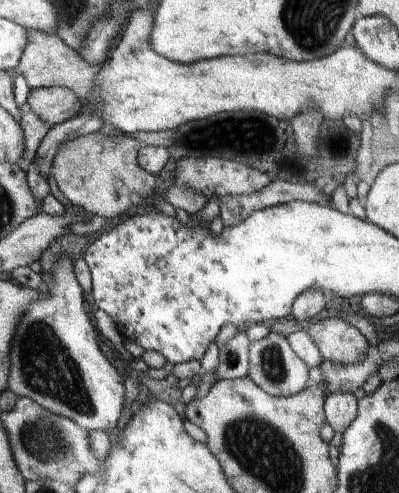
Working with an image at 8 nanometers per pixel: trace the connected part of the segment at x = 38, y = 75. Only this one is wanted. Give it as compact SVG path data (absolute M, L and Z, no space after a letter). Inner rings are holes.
M26 28L28 35L28 45L22 52L16 71L26 79L30 89L48 89L49 87L67 87L72 90L77 97L92 108L102 111L102 99L90 99L92 89L94 89L94 79L102 71L103 65L90 65L86 63L77 51L70 49L58 35L36 31L36 29Z

